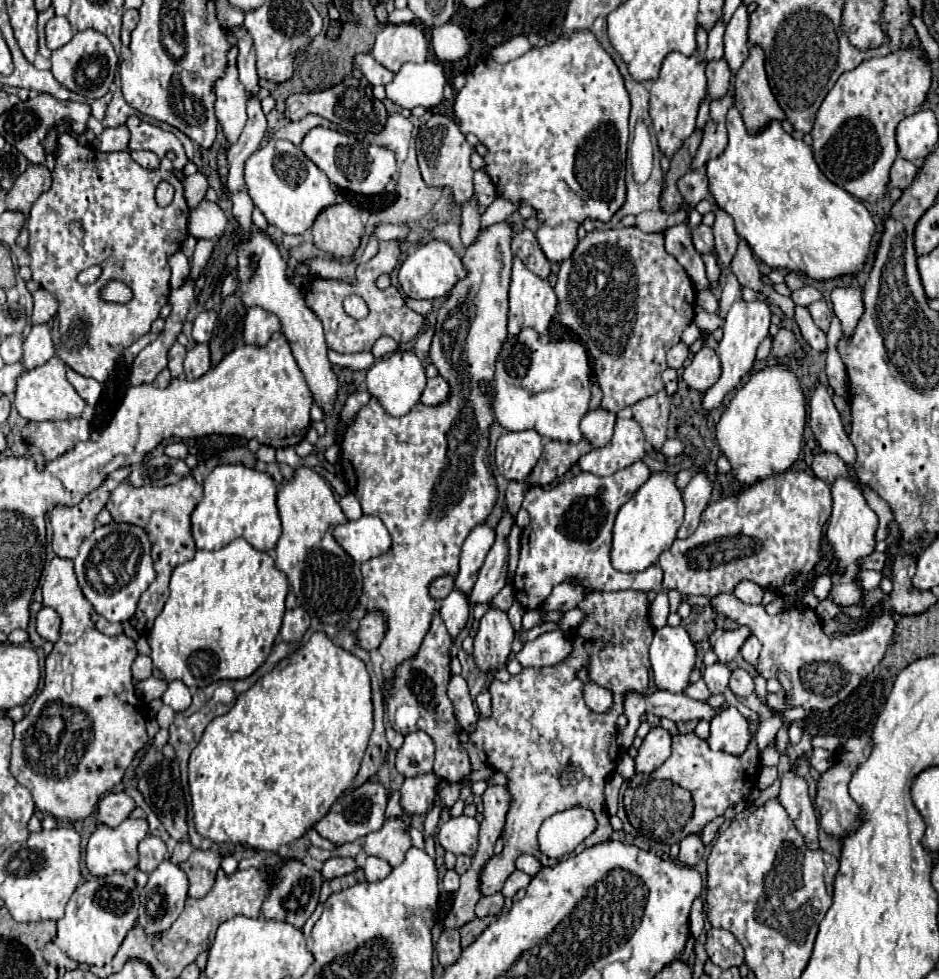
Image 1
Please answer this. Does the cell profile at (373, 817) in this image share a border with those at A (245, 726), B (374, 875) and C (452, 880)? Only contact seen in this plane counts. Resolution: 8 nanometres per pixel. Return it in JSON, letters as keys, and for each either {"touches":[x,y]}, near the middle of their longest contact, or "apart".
{"A":{"touches":[328,810]},"B":"apart","C":"apart"}

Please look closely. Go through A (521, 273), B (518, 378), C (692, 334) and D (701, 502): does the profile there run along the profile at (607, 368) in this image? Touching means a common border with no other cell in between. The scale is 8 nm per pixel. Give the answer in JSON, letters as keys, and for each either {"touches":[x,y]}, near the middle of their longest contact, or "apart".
{"A":{"touches":[556,301]},"B":{"touches":[587,353]},"C":{"touches":[684,329]},"D":"apart"}

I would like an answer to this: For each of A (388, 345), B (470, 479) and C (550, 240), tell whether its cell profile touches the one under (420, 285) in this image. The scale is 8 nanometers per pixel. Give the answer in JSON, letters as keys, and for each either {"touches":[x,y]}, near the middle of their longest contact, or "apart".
{"A":"apart","B":{"touches":[460,279]},"C":"apart"}

